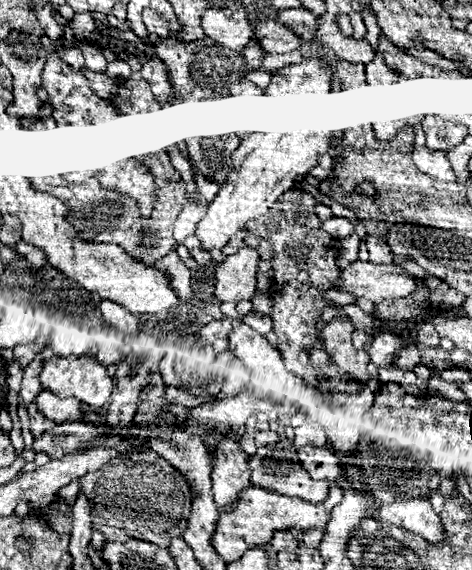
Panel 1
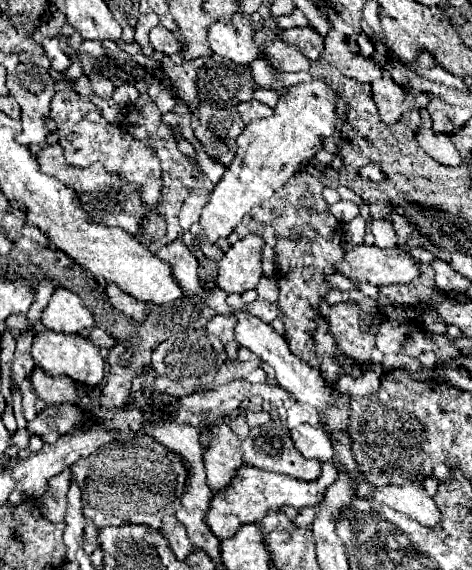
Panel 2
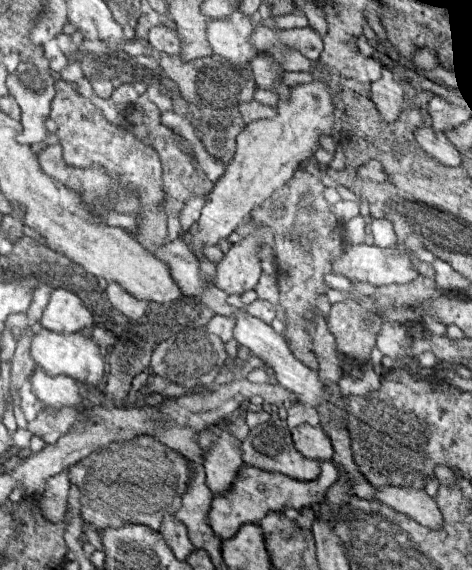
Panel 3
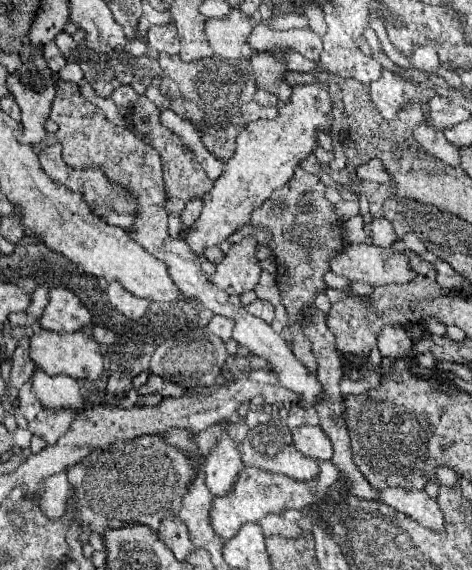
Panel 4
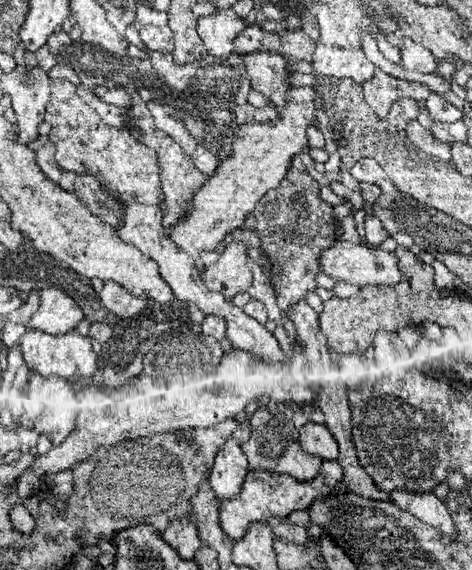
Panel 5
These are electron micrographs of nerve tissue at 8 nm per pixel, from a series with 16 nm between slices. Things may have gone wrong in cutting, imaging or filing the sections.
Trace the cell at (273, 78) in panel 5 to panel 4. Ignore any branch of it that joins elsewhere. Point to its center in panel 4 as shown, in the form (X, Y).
(269, 70)

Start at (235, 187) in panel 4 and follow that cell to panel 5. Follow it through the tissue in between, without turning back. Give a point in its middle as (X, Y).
(262, 154)

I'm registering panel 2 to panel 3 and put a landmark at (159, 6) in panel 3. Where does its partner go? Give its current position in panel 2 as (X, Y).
(159, 6)

